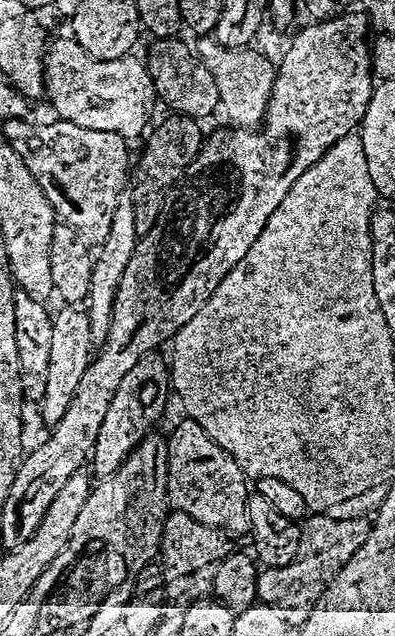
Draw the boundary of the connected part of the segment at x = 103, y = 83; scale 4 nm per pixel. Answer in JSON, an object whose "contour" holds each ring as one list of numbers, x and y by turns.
{"contour":[[72,36,57,38,54,42,52,39,44,59,45,94,57,113,54,115,60,121,79,124,83,128,115,132,127,140,140,139,150,125,149,113,157,93,148,65,133,57,99,60,92,58]]}

